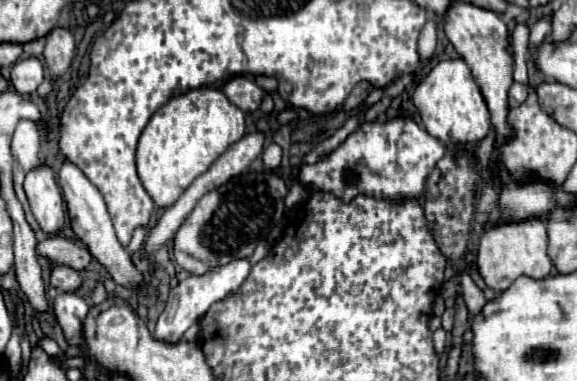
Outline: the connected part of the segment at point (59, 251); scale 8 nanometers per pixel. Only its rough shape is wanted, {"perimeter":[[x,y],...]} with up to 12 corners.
{"perimeter":[[64,237],[38,243],[38,255],[50,263],[82,271],[92,255]]}

